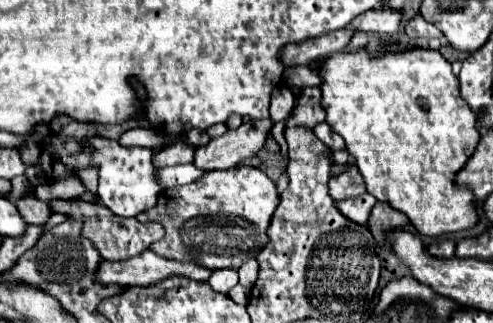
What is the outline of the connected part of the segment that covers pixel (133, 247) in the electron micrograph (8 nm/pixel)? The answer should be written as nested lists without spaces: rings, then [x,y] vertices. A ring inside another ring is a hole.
[[[51,200],[49,206],[53,212],[67,214],[67,220],[81,220],[83,222],[83,236],[87,236],[97,246],[97,250],[103,254],[103,258],[107,258],[107,260],[133,258],[133,256],[145,252],[155,240],[161,240],[165,234],[163,226],[159,226],[159,222],[141,224],[137,218],[121,218],[121,216],[111,214],[111,210],[107,210],[105,206],[93,204],[93,202]]]

